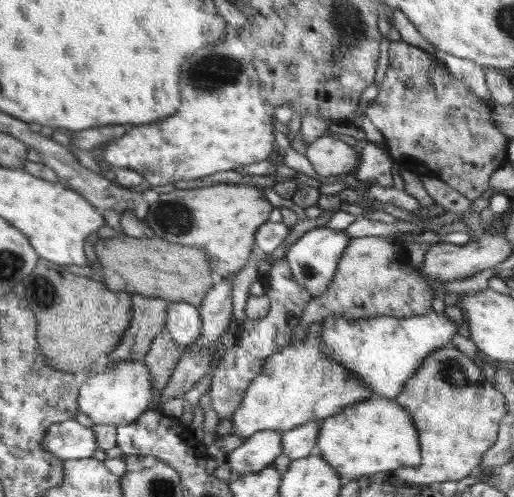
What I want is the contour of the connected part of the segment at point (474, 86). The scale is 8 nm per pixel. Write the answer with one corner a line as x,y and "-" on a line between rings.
435,48
435,56
448,67
450,75
462,81
486,105
491,106
491,92
489,91
482,67
467,58
452,56
439,48

